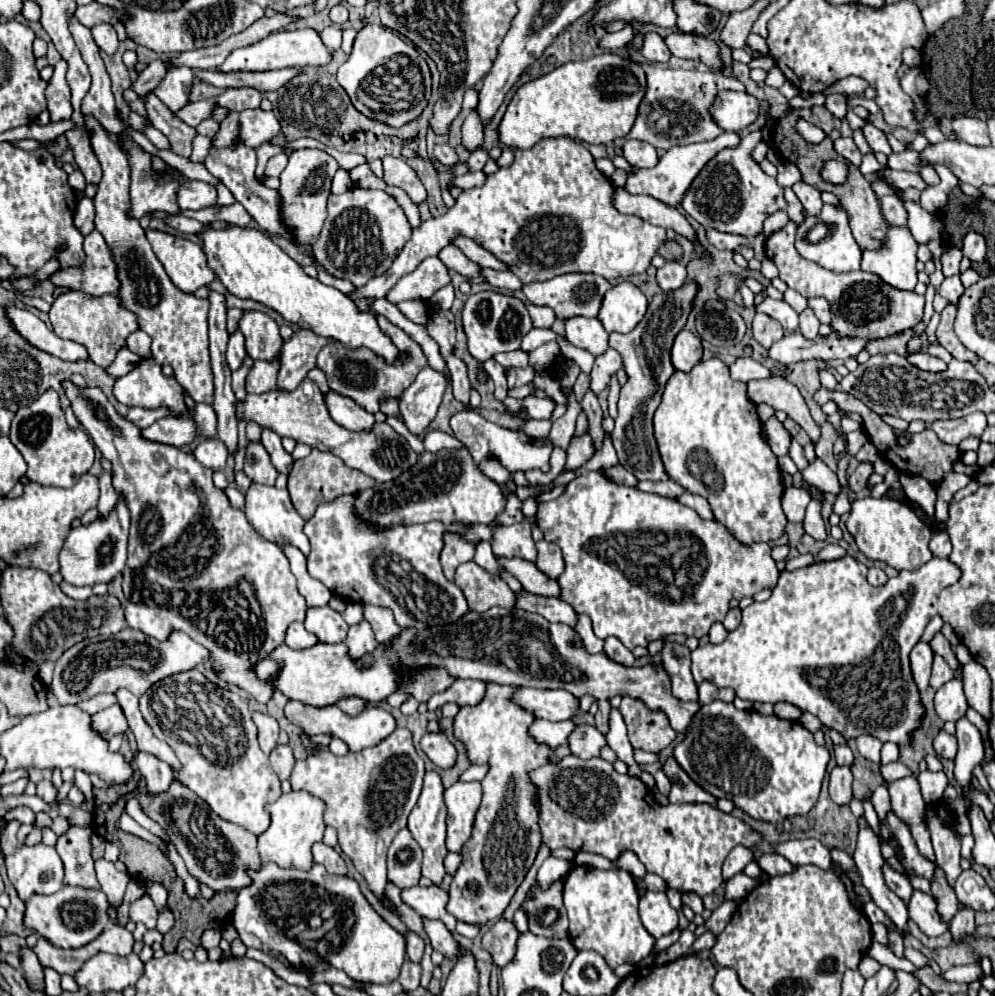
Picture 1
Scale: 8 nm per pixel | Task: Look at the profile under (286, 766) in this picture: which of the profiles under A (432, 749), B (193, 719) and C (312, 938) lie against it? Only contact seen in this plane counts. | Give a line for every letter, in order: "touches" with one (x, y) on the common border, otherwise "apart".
A: apart
B: touches (273, 769)
C: apart

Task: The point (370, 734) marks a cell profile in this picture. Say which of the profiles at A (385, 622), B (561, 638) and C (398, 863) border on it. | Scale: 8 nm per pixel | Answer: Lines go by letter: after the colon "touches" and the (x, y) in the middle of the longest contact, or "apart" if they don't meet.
A: apart
B: touches (310, 704)
C: apart

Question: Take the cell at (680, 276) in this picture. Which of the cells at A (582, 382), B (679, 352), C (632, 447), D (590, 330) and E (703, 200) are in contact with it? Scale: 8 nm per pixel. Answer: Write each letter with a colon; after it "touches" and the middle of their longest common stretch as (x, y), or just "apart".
A: apart
B: apart
C: touches (673, 289)
D: apart
E: apart

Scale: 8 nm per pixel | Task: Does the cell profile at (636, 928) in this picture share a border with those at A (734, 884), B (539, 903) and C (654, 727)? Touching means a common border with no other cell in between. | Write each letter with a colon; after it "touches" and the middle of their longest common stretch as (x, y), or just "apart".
A: apart
B: touches (566, 911)
C: apart

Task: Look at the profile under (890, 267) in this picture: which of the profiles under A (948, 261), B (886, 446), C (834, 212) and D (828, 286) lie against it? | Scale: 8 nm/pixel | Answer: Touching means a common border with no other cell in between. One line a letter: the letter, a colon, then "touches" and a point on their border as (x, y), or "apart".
A: apart
B: apart
C: touches (861, 259)
D: touches (885, 281)

